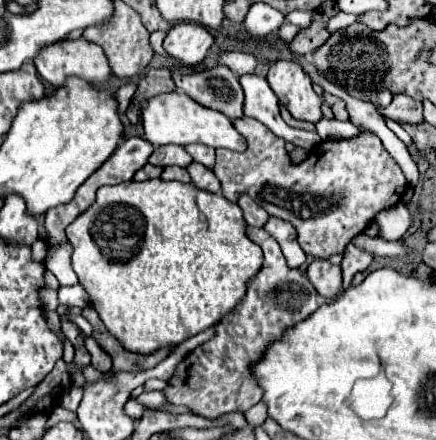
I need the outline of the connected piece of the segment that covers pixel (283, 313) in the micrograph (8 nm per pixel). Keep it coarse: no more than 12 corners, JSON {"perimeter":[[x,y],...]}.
{"perimeter":[[264,228],[244,300],[164,388],[204,418],[246,412],[266,344],[322,302]]}

